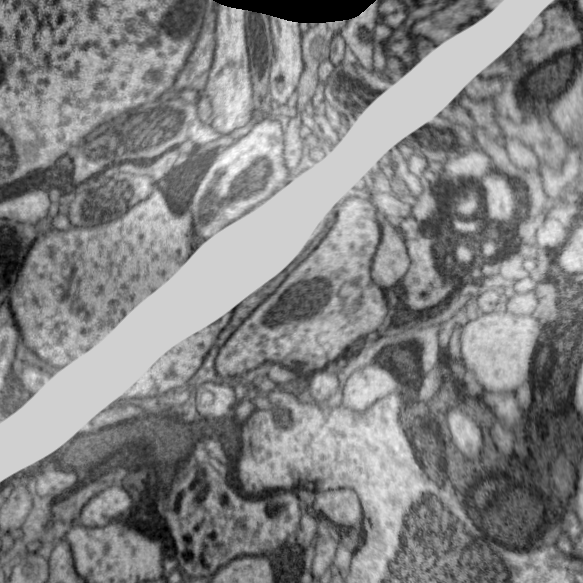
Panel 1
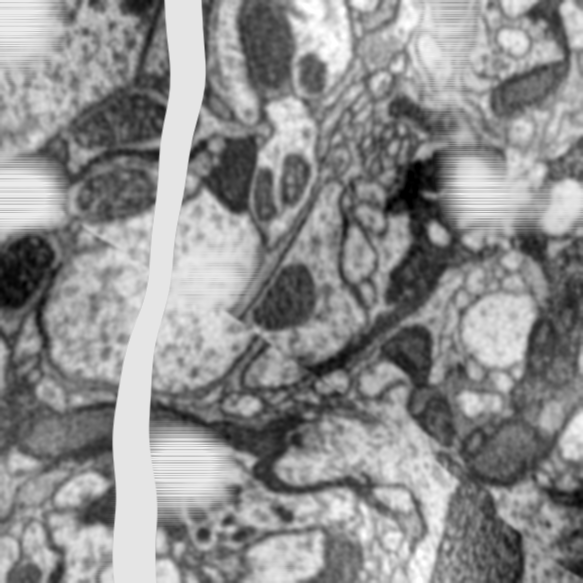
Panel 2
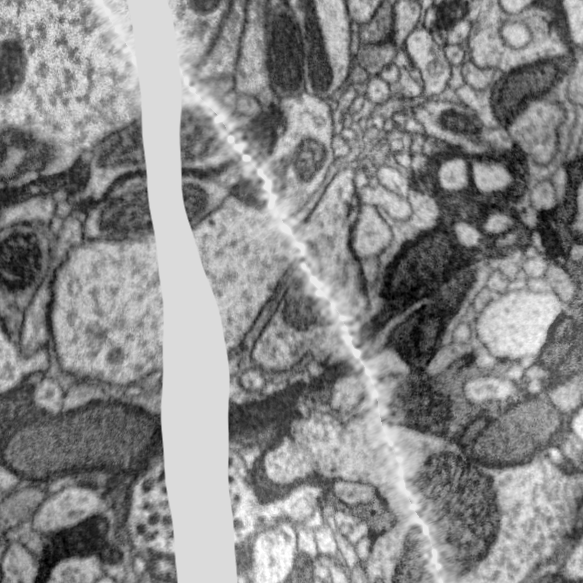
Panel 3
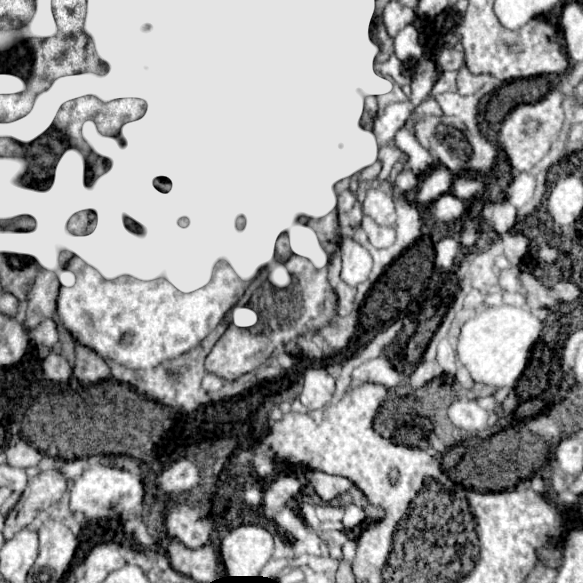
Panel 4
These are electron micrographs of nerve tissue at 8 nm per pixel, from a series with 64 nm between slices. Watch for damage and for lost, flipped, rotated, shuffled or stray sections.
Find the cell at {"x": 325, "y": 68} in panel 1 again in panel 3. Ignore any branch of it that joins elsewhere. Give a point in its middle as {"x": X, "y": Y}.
{"x": 379, "y": 91}

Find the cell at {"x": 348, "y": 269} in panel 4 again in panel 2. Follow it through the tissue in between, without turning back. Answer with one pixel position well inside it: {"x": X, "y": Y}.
{"x": 358, "y": 261}

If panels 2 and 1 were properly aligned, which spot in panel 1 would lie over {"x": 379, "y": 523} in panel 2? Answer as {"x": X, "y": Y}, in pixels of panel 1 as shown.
{"x": 318, "y": 532}

